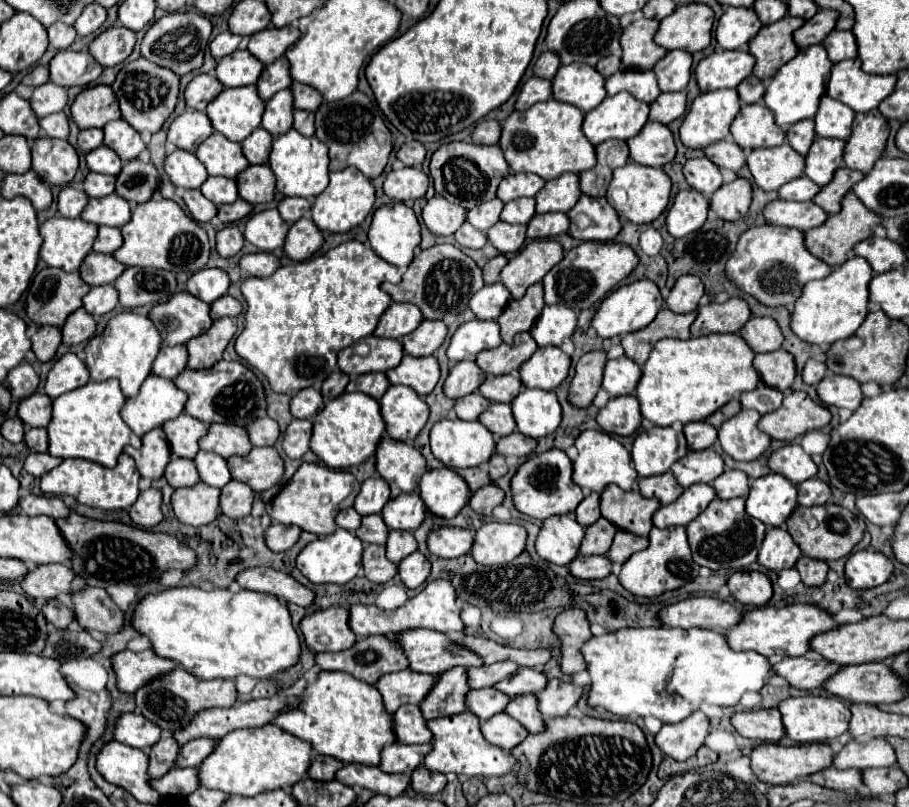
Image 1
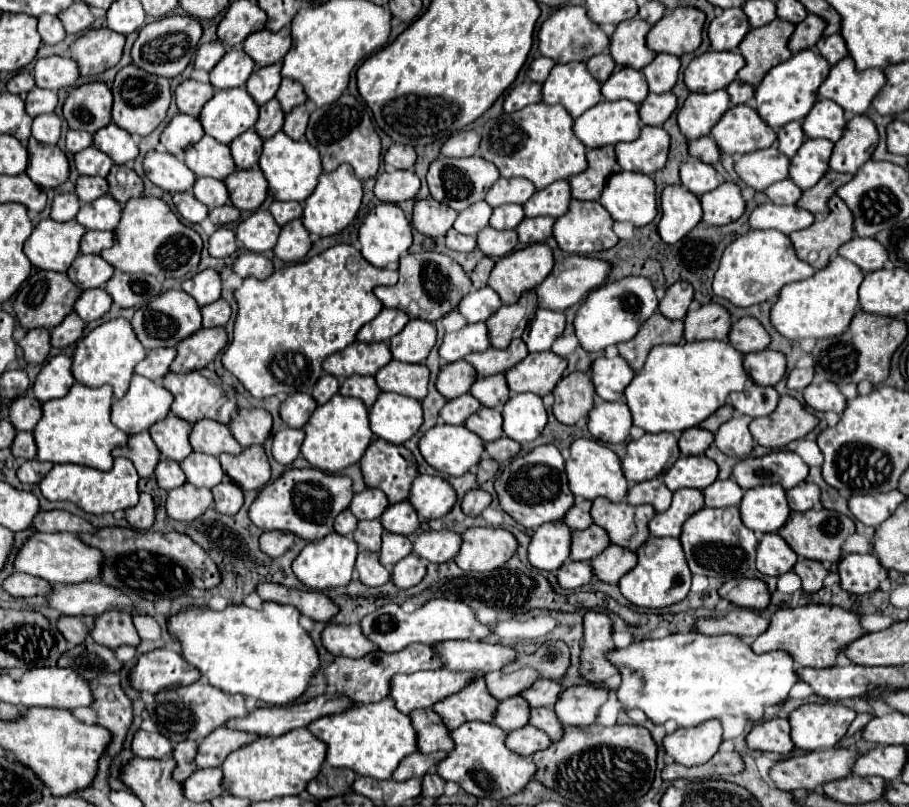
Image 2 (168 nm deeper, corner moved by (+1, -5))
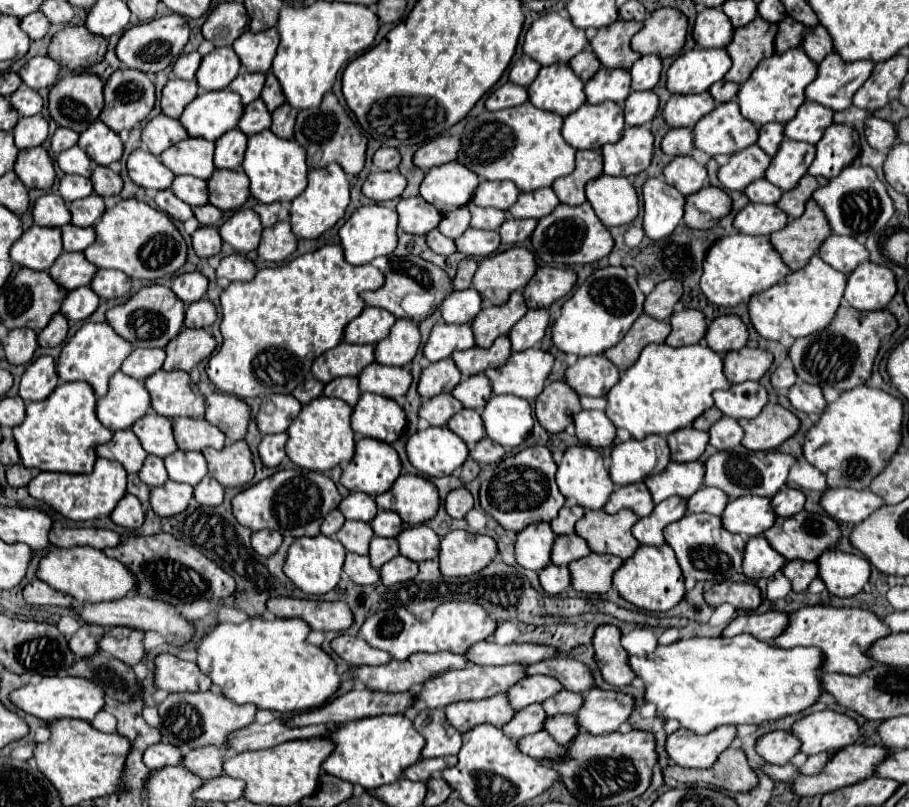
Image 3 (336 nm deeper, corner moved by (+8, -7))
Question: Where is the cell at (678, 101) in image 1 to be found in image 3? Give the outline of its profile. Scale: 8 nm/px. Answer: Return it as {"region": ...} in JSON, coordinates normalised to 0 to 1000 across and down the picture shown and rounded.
{"region":[[[718,113],[694,115],[688,125],[688,152],[690,155],[710,155],[718,150],[725,135],[725,120]]]}

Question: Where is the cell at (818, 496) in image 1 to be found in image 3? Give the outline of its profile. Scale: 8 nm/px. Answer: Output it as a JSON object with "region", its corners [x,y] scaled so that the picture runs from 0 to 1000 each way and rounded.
{"region":[[[861,603],[850,618],[848,626],[853,631],[855,638],[859,641],[870,641],[879,633],[883,633],[886,626],[886,611],[879,606],[870,606],[870,603]]]}

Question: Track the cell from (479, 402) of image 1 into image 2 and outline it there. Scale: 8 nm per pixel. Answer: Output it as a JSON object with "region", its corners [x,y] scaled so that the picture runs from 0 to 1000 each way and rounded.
{"region":[[[510,487],[506,489],[504,494],[497,494],[497,497],[491,497],[491,502],[484,507],[484,517],[488,524],[495,524],[495,527],[510,527],[513,517],[517,517],[519,512],[524,512],[530,502],[517,489],[517,487]]]}

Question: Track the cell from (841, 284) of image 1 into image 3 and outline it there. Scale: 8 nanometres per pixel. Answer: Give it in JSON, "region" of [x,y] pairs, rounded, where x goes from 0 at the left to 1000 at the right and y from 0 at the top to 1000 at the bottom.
{"region":[[[894,316],[888,331],[870,338],[864,348],[846,356],[844,361],[839,361],[839,366],[831,366],[831,371],[824,373],[826,400],[839,420],[850,423],[857,423],[861,415],[870,415],[877,420],[905,410],[905,405],[910,405],[916,398],[925,378],[930,353],[932,341],[919,336],[901,316]]]}

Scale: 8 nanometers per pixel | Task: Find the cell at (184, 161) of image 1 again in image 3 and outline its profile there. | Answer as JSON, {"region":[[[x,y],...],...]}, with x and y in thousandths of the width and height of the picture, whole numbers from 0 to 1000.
{"region":[[[151,185],[142,192],[140,209],[146,227],[157,234],[186,234],[193,222],[193,217],[188,217],[188,212],[175,202],[175,195],[157,185]]]}

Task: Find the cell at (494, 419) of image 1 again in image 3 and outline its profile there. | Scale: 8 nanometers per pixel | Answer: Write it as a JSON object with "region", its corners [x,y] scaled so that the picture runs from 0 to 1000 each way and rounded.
{"region":[[[507,507],[503,514],[498,514],[492,524],[492,529],[503,537],[516,554],[527,549],[527,544],[534,542],[531,534],[531,519],[523,507]]]}

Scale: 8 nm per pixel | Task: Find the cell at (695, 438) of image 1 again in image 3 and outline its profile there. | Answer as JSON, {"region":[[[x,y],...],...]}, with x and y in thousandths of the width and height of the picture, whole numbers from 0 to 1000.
{"region":[[[754,529],[738,537],[734,546],[738,556],[738,569],[745,574],[754,574],[754,571],[767,571],[773,564],[780,549],[780,539],[762,529]]]}

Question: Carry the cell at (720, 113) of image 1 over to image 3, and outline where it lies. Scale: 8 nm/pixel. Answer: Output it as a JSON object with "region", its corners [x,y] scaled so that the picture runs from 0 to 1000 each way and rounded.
{"region":[[[767,115],[767,118],[738,118],[729,135],[729,147],[736,157],[765,157],[765,152],[787,135],[787,123],[782,115]]]}

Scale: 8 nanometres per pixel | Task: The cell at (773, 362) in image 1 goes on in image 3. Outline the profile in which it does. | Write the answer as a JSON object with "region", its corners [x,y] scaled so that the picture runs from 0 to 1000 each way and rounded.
{"region":[[[817,430],[813,435],[798,437],[798,465],[806,475],[835,472],[848,455],[850,440],[839,432]]]}

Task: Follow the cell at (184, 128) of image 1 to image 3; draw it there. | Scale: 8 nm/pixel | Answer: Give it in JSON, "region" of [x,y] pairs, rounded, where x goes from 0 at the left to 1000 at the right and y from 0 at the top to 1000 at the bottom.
{"region":[[[173,143],[157,160],[157,177],[173,195],[184,182],[188,182],[190,177],[199,177],[201,172],[208,172],[204,157],[197,152],[197,147],[190,147],[190,145],[184,145],[184,143]]]}

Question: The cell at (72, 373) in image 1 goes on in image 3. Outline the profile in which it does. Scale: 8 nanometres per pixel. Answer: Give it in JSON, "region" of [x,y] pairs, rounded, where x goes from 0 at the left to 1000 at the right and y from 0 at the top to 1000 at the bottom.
{"region":[[[47,440],[39,445],[25,462],[21,489],[30,499],[34,497],[47,497],[56,489],[56,485],[63,480],[65,467],[61,460],[61,447],[54,440]]]}

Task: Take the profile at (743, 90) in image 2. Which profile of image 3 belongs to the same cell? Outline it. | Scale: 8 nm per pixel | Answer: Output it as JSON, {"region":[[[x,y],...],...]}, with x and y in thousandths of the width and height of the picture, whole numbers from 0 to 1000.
{"region":[[[791,100],[791,103],[782,105],[780,115],[784,118],[784,123],[787,123],[789,128],[800,128],[800,125],[806,125],[806,123],[811,120],[813,105],[802,103],[802,100]]]}

